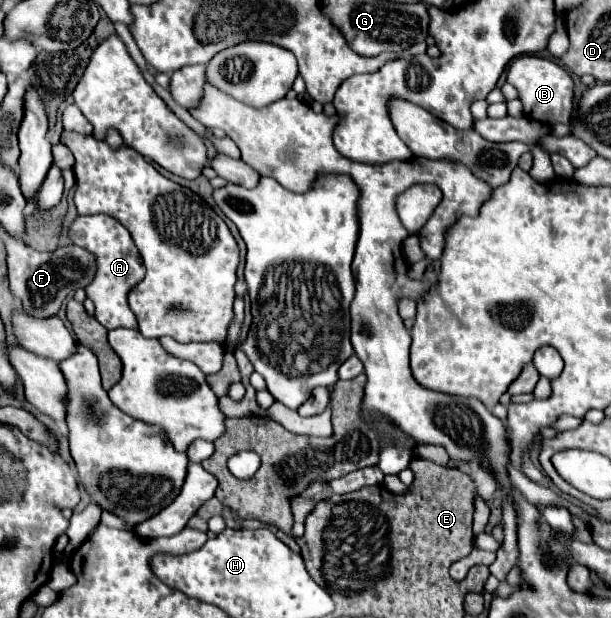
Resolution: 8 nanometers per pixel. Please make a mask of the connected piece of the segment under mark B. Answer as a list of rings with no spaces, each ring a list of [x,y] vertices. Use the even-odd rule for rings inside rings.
[[[523,54],[509,65],[507,81],[519,91],[519,99],[521,99],[525,115],[529,119],[535,119],[543,125],[569,123],[573,109],[575,109],[575,101],[573,101],[575,83],[563,67],[534,54]]]

